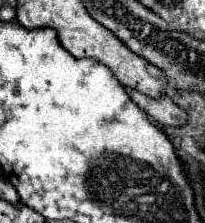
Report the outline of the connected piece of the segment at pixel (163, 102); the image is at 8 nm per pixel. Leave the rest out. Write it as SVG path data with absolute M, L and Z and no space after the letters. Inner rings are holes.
M126 89L130 99L140 105L142 111L146 111L156 123L160 125L170 125L170 127L182 127L188 121L188 115L184 109L180 109L178 105L174 105L166 95L162 95L160 99L152 99L148 95L142 95L136 89Z

